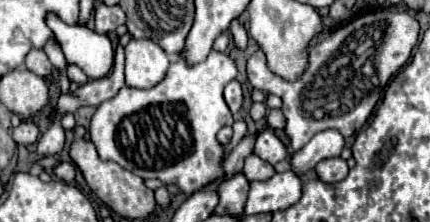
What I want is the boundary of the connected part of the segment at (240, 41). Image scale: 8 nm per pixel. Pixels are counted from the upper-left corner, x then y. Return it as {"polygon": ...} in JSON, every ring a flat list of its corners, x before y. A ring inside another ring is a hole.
{"polygon":[[235,21,231,25,231,35,233,35,233,43,235,43,237,49,245,49,247,47,247,31,239,21]]}

